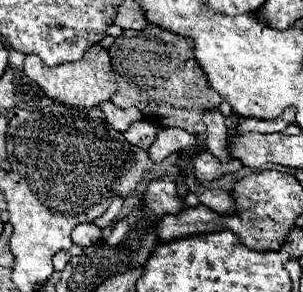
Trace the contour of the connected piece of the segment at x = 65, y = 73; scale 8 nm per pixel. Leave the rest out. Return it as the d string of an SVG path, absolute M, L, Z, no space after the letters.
M91 46L91 50L87 50L85 58L79 62L69 62L69 64L59 64L59 66L45 66L37 56L25 56L25 66L23 70L27 72L27 76L31 80L35 80L41 90L55 102L73 106L73 108L91 108L91 106L99 106L103 102L107 102L115 90L115 76L111 70L111 58L109 54L99 46Z

